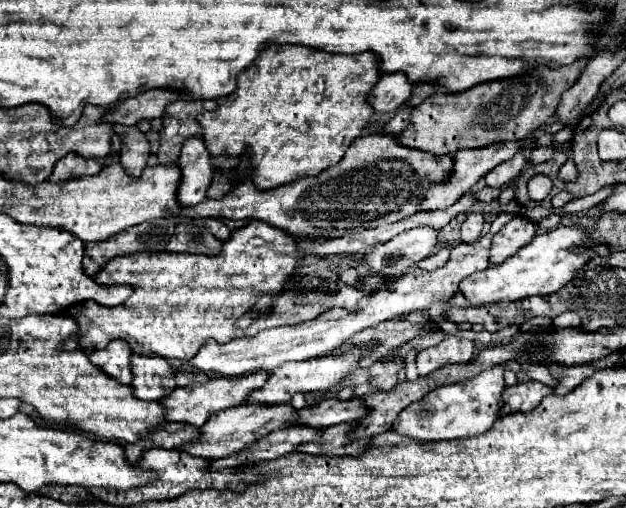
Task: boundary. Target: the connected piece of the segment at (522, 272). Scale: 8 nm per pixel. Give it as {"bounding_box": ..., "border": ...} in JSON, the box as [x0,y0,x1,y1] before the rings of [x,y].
{"bounding_box":[461,227,589,307],"border":[[[557,227],[549,233],[537,235],[529,245],[521,247],[511,259],[501,265],[487,267],[461,281],[461,293],[471,307],[483,307],[501,301],[519,301],[533,295],[551,295],[565,287],[571,277],[589,261],[585,251],[587,233],[577,227]]]}

